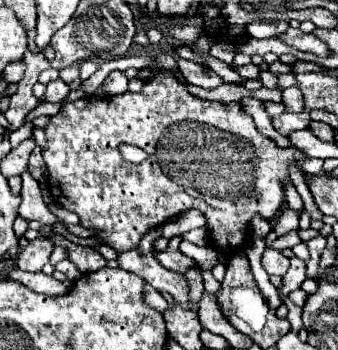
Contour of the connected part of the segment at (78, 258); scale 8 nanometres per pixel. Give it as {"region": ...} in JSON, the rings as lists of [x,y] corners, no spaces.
{"region":[[[53,234],[53,236],[47,236],[55,246],[63,246],[67,250],[67,258],[79,268],[81,274],[89,274],[89,272],[95,272],[97,268],[103,268],[107,264],[107,260],[93,248],[85,248],[85,246],[79,246],[79,244],[73,244],[69,242],[65,236],[61,234]]]}

